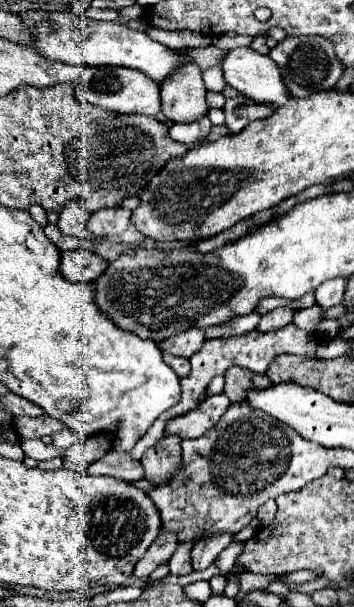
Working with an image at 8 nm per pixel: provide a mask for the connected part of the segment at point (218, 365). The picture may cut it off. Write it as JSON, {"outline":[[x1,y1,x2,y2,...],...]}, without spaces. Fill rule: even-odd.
{"outline":[[288,324,288,326,280,328,280,330,266,332,266,334,254,330,254,332,236,336,236,338,206,340,204,346,202,346,202,350,196,352,196,354,190,358,190,362,192,362,192,372,190,372,186,378,182,378,182,400,180,400,180,404,176,404,174,408,166,410,166,412,152,424,152,428,146,432,146,436,132,448,130,456,140,462,142,454,144,454,150,446,154,446,154,444,158,442,158,438,162,438,162,432,164,432,166,422,168,422,170,418,174,418,176,414,186,414,188,410,194,410,196,404,198,404,198,396,206,390,206,386,210,384,210,380,212,380,214,376,218,376,218,374,224,374,230,366,242,366,242,368,248,368,248,370,252,370,252,372,264,374,264,372,270,368,270,360,274,360,276,356,280,356,280,354,298,354,298,356,310,356,310,358,312,358,312,354,316,352,316,346,318,346,318,342,312,340,306,330,300,330,300,328,294,326,294,324]]}

